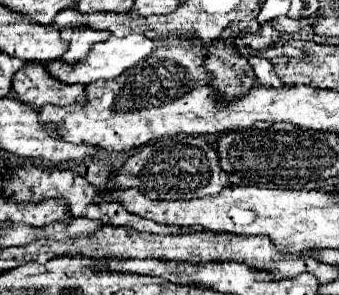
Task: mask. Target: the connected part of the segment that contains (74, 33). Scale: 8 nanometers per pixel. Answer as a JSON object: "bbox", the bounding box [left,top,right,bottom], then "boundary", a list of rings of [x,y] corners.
{"bbox":[61,27,111,61],"boundary":[[[69,27],[69,29],[63,29],[63,39],[67,39],[69,43],[69,49],[67,53],[61,57],[63,61],[79,61],[81,57],[85,57],[85,53],[89,53],[91,45],[93,43],[99,43],[99,41],[105,41],[111,33],[105,33],[105,31],[93,31],[93,29],[77,29],[77,27]]]}

